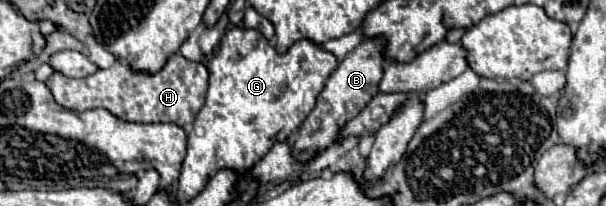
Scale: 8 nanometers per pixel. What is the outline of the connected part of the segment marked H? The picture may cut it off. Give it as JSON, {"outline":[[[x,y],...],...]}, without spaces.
{"outline":[[[173,54],[157,74],[133,72],[127,64],[115,62],[111,68],[97,70],[95,74],[79,80],[53,72],[45,84],[49,86],[55,102],[67,110],[85,112],[93,108],[105,108],[125,122],[173,122],[187,126],[193,124],[205,102],[207,78],[207,68],[201,62],[191,62],[181,54]]]}

